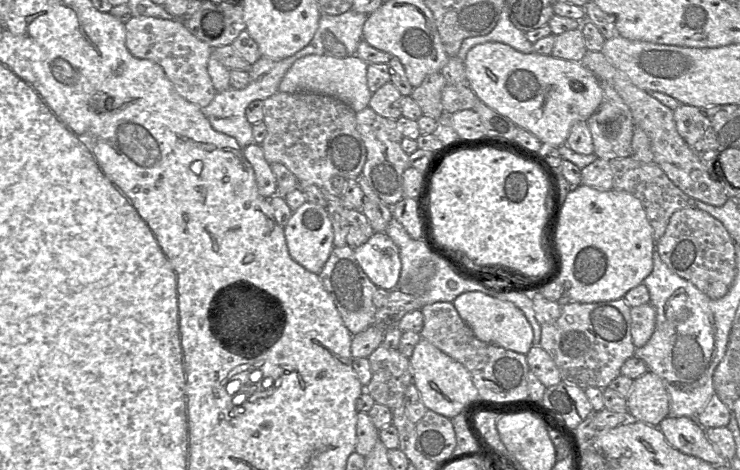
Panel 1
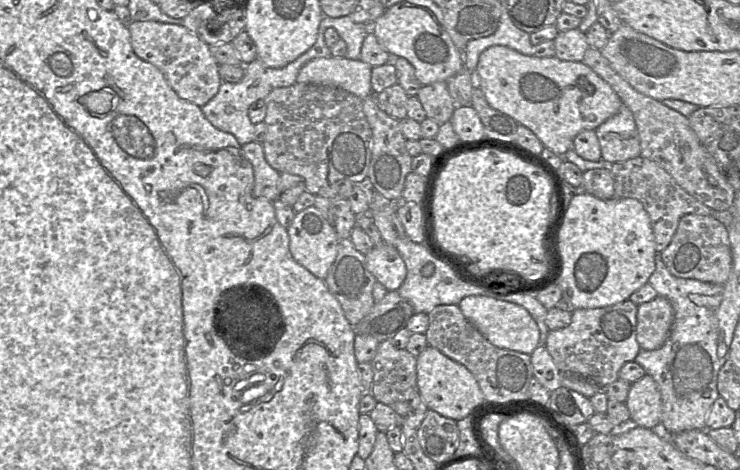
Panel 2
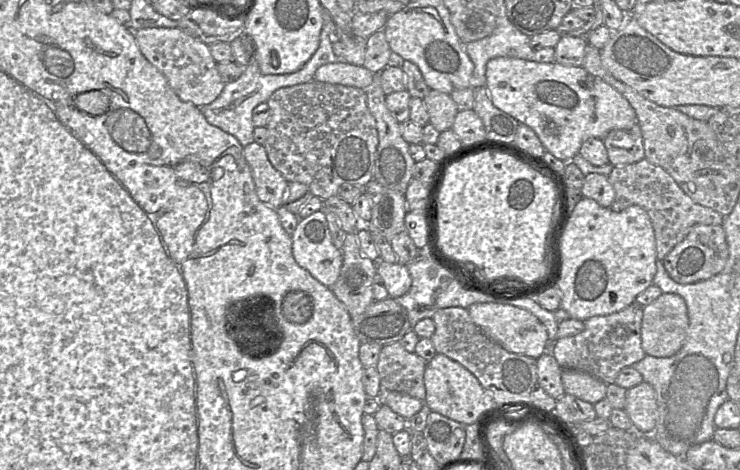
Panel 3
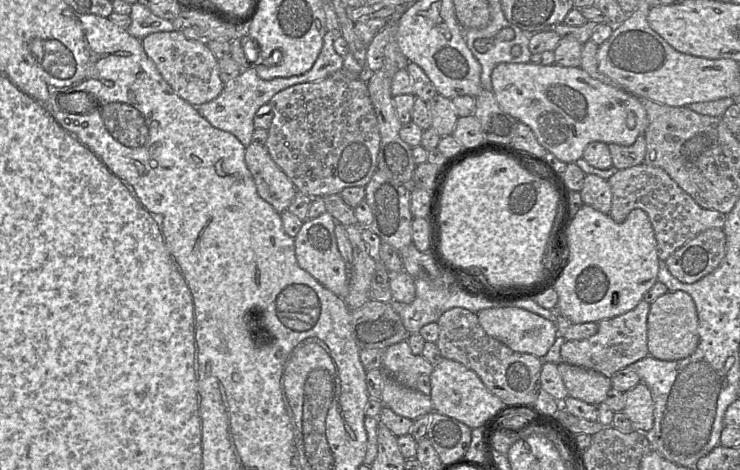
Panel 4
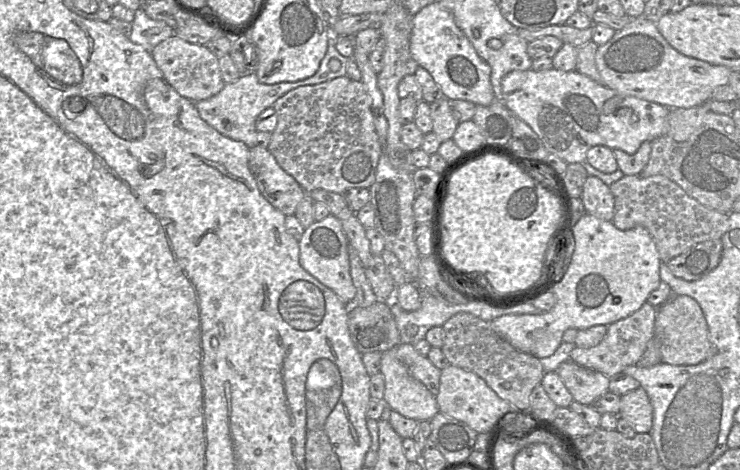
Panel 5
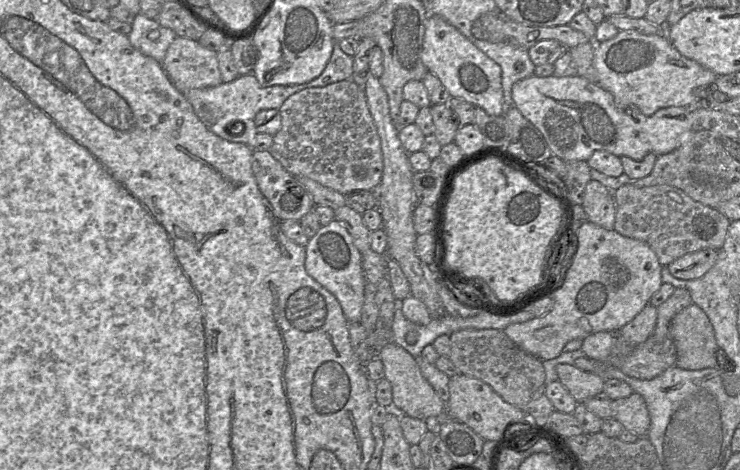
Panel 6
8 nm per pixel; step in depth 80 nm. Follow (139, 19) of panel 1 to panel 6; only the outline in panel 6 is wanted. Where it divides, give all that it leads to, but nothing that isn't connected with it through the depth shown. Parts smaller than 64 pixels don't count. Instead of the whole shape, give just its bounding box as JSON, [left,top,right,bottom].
[162,38,223,92]

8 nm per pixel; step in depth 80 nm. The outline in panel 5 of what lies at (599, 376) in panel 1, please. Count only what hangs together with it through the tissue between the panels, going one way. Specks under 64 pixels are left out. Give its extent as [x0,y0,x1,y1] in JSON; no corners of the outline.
[570,301,657,378]

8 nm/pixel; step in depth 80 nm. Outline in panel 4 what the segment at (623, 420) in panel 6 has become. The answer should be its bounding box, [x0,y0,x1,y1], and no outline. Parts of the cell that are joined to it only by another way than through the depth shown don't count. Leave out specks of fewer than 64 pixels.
[622,382,654,433]

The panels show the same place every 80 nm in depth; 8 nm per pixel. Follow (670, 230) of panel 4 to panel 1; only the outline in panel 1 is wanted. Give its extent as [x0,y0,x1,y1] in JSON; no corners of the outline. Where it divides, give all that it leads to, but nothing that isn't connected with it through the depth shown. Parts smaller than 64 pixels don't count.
[609,156,696,242]

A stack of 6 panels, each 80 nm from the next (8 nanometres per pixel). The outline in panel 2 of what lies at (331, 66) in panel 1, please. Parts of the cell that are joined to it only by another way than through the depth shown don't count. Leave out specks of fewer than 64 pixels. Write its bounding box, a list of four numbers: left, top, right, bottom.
[296,57,372,99]

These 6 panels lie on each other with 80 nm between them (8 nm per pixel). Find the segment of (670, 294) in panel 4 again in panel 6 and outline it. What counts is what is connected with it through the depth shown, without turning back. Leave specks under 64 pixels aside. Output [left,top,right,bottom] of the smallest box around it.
[670,303,718,370]

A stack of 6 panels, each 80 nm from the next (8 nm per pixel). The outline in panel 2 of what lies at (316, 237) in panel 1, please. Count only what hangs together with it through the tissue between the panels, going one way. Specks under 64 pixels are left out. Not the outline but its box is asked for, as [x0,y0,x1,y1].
[287,205,339,280]

